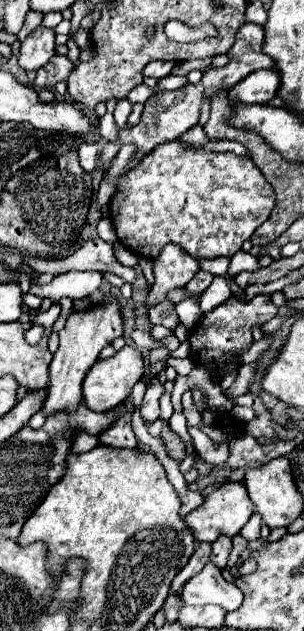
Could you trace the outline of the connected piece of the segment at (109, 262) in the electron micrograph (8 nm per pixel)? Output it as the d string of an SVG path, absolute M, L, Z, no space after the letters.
M88 239L80 249L76 249L72 255L62 259L34 259L26 257L26 263L38 271L38 273L66 273L66 271L100 271L100 273L114 273L122 277L126 283L134 283L138 277L138 271L132 267L124 267L116 261L112 245L98 239Z

